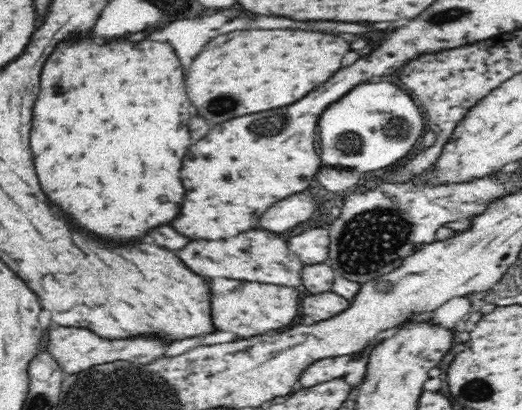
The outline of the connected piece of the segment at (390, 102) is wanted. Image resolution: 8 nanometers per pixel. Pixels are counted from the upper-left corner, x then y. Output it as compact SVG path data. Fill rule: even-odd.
M360 83L322 111L318 129L324 165L368 173L406 157L424 133L424 117L416 102L400 87L392 83Z

